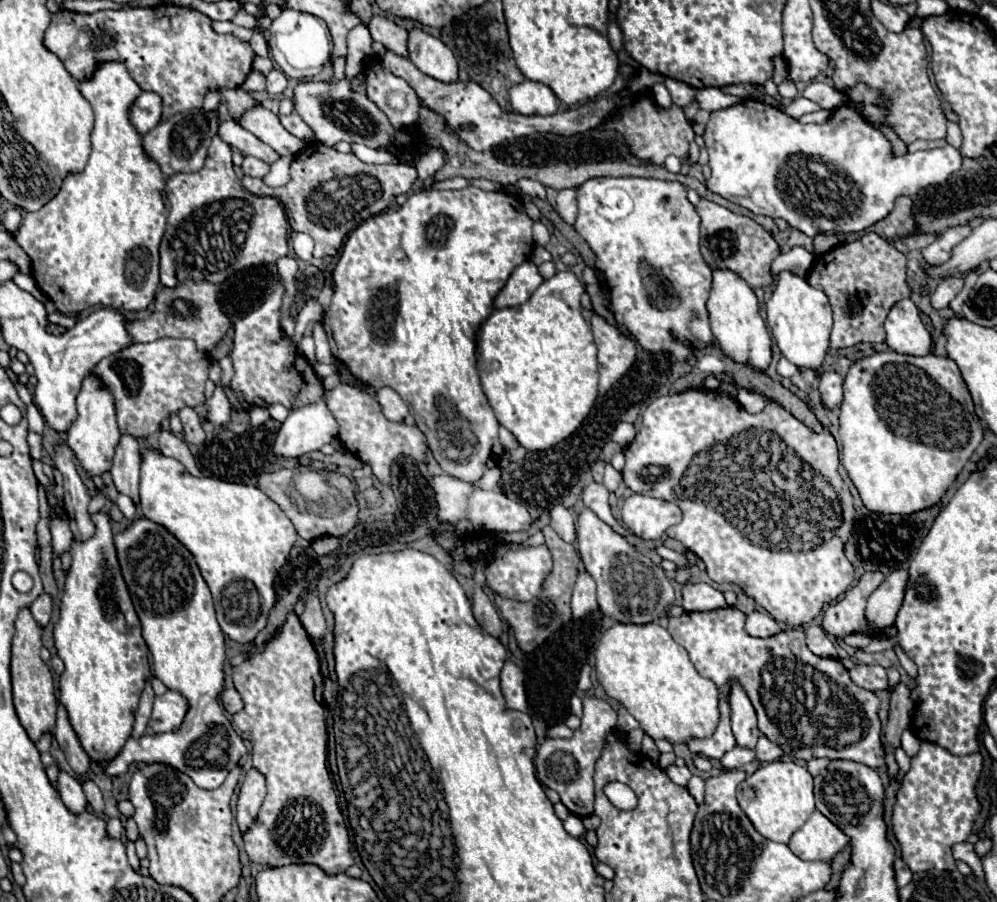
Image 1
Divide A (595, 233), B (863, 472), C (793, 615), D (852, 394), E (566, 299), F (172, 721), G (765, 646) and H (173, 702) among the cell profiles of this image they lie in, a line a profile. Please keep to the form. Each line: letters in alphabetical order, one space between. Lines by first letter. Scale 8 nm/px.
A
B D
C
E
F H
G

